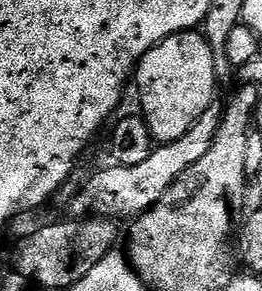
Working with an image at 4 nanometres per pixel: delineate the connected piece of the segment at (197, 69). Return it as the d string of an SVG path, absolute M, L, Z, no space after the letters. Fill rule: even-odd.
M203 31L179 32L156 44L136 65L134 84L140 87L140 104L144 121L150 126L153 141L165 144L182 138L198 114L216 99L217 53L208 45Z

